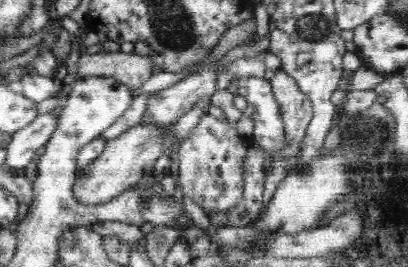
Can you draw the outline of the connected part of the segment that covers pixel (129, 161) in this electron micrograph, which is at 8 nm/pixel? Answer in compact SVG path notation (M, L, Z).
M194 106L165 130L152 124L138 124L120 136L109 139L104 151L90 162L90 165L79 167L75 172L74 187L72 187L74 198L84 205L98 205L118 197L123 191L142 181L143 170L146 167L153 167L156 160L164 155L164 151L172 147L174 141L184 141L192 133L192 129L200 123L200 117L206 113Z

